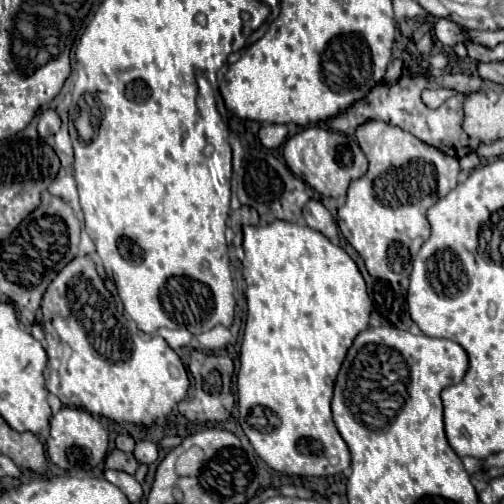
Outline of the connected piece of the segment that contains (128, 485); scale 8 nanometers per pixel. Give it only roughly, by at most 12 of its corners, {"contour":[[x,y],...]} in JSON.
{"contour":[[106,471],[112,485],[130,503],[142,501],[144,491],[132,475]]}

